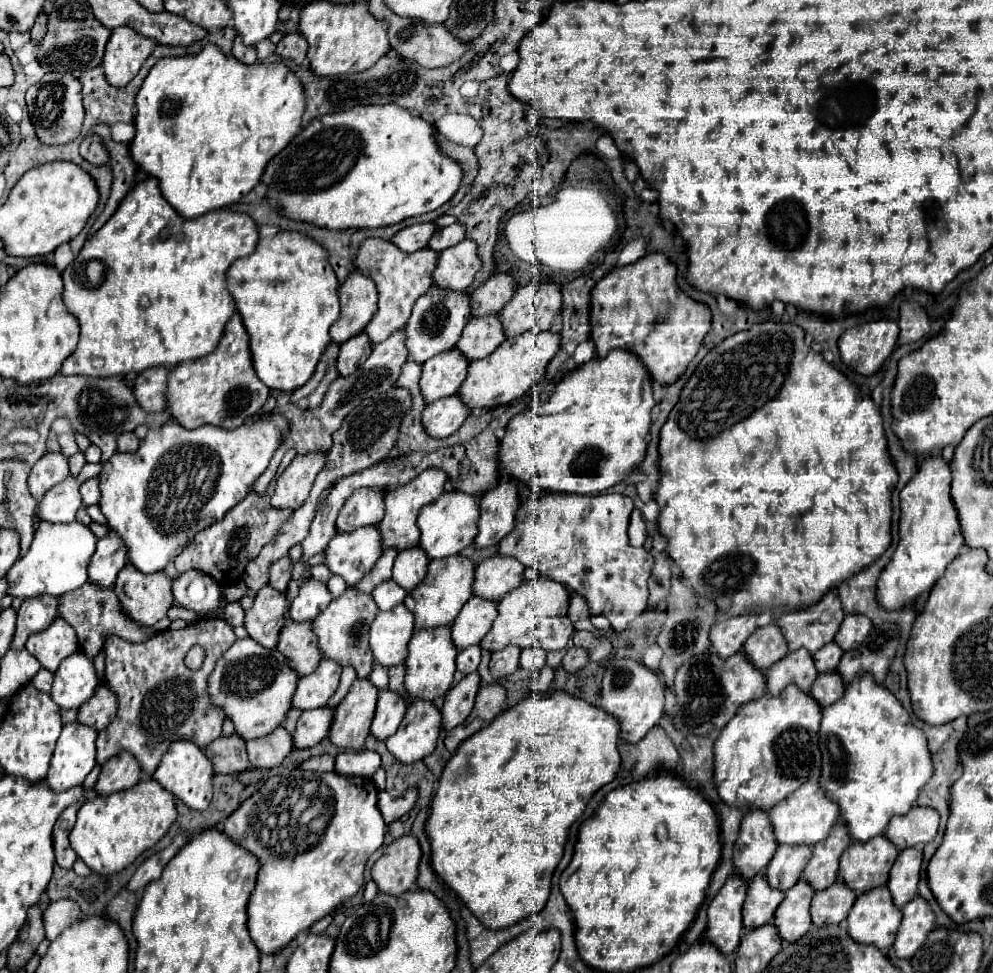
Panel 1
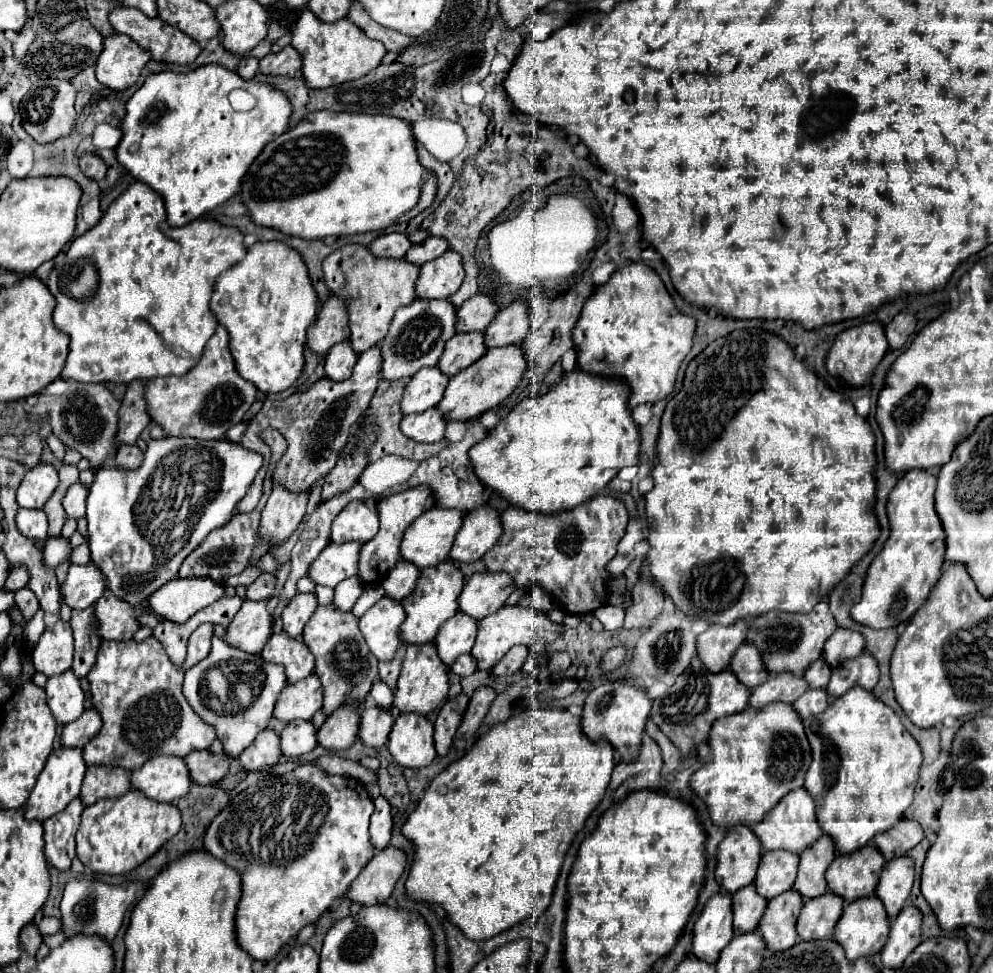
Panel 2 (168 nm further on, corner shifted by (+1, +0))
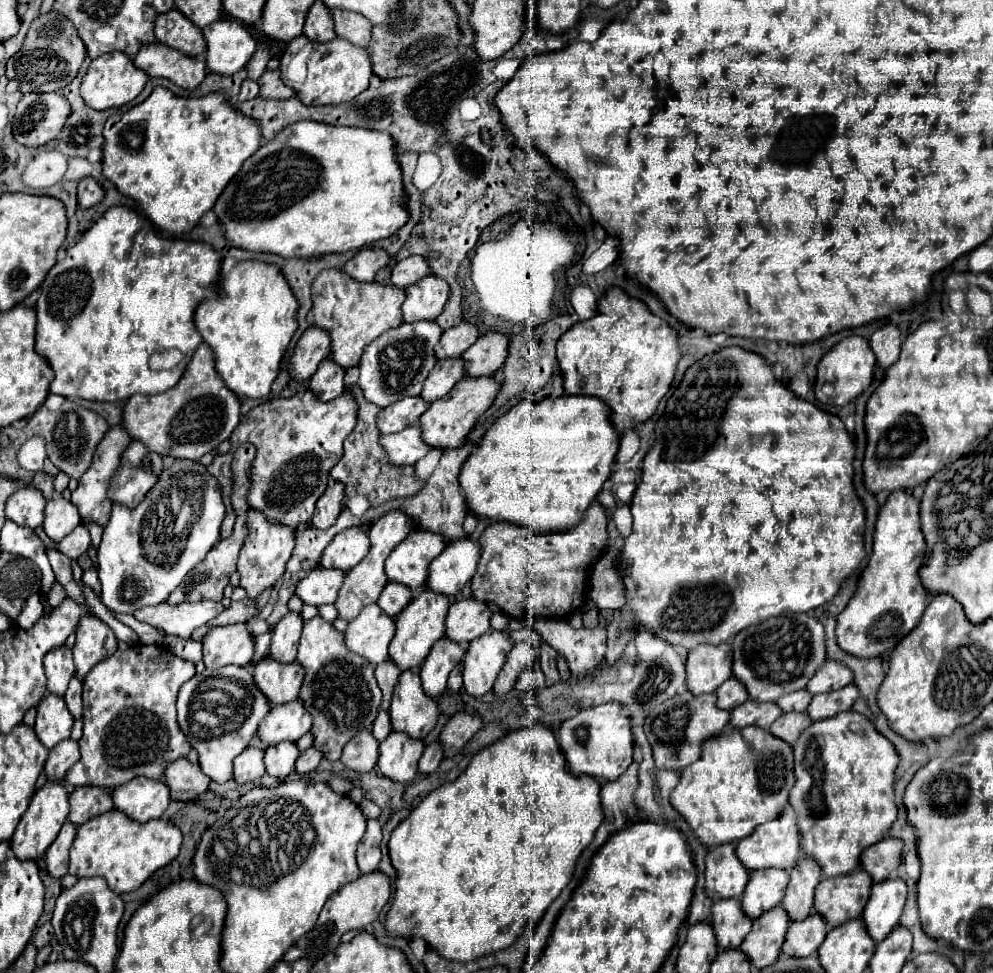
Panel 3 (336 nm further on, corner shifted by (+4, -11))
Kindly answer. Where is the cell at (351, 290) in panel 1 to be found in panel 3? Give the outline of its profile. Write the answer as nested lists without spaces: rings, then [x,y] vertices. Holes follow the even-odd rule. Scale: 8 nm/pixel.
[[[307,328],[297,346],[295,346],[295,354],[291,358],[291,376],[293,380],[309,380],[319,362],[325,360],[331,354],[331,340],[327,336],[327,332],[323,332],[323,328]]]

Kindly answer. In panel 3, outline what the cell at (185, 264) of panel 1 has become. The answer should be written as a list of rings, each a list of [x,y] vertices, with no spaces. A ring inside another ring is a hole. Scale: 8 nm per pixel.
[[[129,206],[109,208],[85,234],[83,238],[67,248],[63,260],[59,260],[41,284],[41,296],[37,300],[37,352],[43,354],[53,372],[55,380],[51,393],[65,398],[79,396],[85,400],[117,402],[127,400],[135,392],[159,394],[173,388],[183,376],[191,352],[203,342],[193,314],[197,304],[207,296],[209,288],[215,288],[219,278],[221,256],[209,244],[199,244],[193,240],[173,240],[163,238],[153,224],[137,214]],[[163,348],[177,348],[183,352],[185,360],[177,370],[153,372],[147,366],[151,352]]]

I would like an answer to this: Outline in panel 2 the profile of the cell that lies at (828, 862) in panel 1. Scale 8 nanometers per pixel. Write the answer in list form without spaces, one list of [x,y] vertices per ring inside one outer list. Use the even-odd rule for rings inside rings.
[[[822,835],[818,841],[814,841],[808,849],[800,853],[798,877],[792,889],[798,891],[802,899],[812,899],[826,893],[828,889],[824,873],[832,861],[834,861],[834,845],[830,845],[830,837]]]

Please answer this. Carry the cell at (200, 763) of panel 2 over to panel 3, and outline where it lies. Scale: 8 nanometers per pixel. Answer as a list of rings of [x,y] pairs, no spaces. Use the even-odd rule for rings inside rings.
[[[187,758],[175,760],[165,768],[167,786],[173,800],[195,800],[209,788],[209,776],[203,774],[199,764],[189,762]]]

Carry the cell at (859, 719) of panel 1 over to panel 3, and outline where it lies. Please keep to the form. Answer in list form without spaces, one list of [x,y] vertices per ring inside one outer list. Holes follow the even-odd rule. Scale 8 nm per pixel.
[[[855,710],[839,712],[837,716],[813,722],[801,732],[793,750],[797,782],[789,792],[789,804],[797,812],[801,848],[805,856],[817,860],[825,878],[847,874],[859,866],[861,852],[885,838],[897,820],[895,770],[899,766],[899,752],[895,752],[895,746]]]

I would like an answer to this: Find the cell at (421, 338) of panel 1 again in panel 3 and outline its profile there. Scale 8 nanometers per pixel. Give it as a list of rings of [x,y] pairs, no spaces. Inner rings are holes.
[[[435,320],[415,322],[415,324],[399,324],[379,336],[379,340],[371,342],[359,362],[359,388],[365,392],[365,398],[381,408],[405,398],[405,396],[419,396],[425,378],[429,376],[431,368],[435,366],[435,344],[443,330]]]

